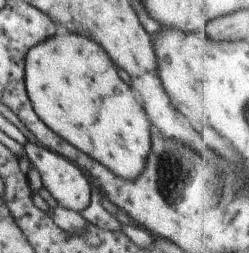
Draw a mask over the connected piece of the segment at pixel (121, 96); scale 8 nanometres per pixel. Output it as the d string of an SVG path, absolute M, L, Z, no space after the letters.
M56 34L52 40L34 46L25 56L24 82L34 112L52 132L92 156L118 178L134 180L140 176L152 146L149 118L134 100L132 88L120 80L116 66L94 40L76 34Z

